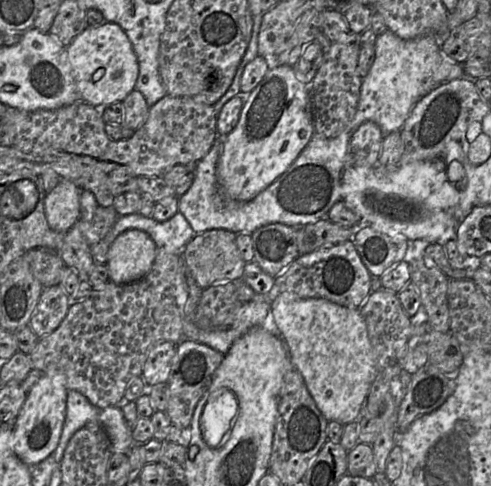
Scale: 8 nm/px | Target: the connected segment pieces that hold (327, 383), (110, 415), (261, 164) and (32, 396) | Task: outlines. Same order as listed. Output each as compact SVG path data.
M289 292L274 293L270 310L279 335L288 347L290 361L302 375L309 393L325 419L337 420L344 425L358 419L372 382L377 376L376 354L359 310L322 298L301 298Z
M120 406L102 409L98 420L111 442L112 454L128 452L135 444L132 427L125 420Z
M272 65L249 94L237 96L245 102L237 125L223 138L216 175L227 196L249 201L289 168L315 131L309 85L297 78L292 66Z
M62 374L47 375L32 387L14 422L14 452L29 467L33 467L49 457L56 450L66 417L67 404L66 377Z

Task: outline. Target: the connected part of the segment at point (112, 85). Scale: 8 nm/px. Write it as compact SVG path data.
M104 22L99 26L87 26L66 47L66 51L80 99L93 107L103 108L123 102L135 89L139 74L137 57L129 38L118 24Z

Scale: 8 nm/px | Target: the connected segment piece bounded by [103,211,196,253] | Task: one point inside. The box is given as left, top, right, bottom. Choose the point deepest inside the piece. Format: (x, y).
(172, 235)

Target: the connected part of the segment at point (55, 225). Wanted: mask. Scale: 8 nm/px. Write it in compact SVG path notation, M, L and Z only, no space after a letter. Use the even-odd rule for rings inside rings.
M62 178L46 194L44 209L47 222L57 232L67 232L80 219L81 189L72 181Z

